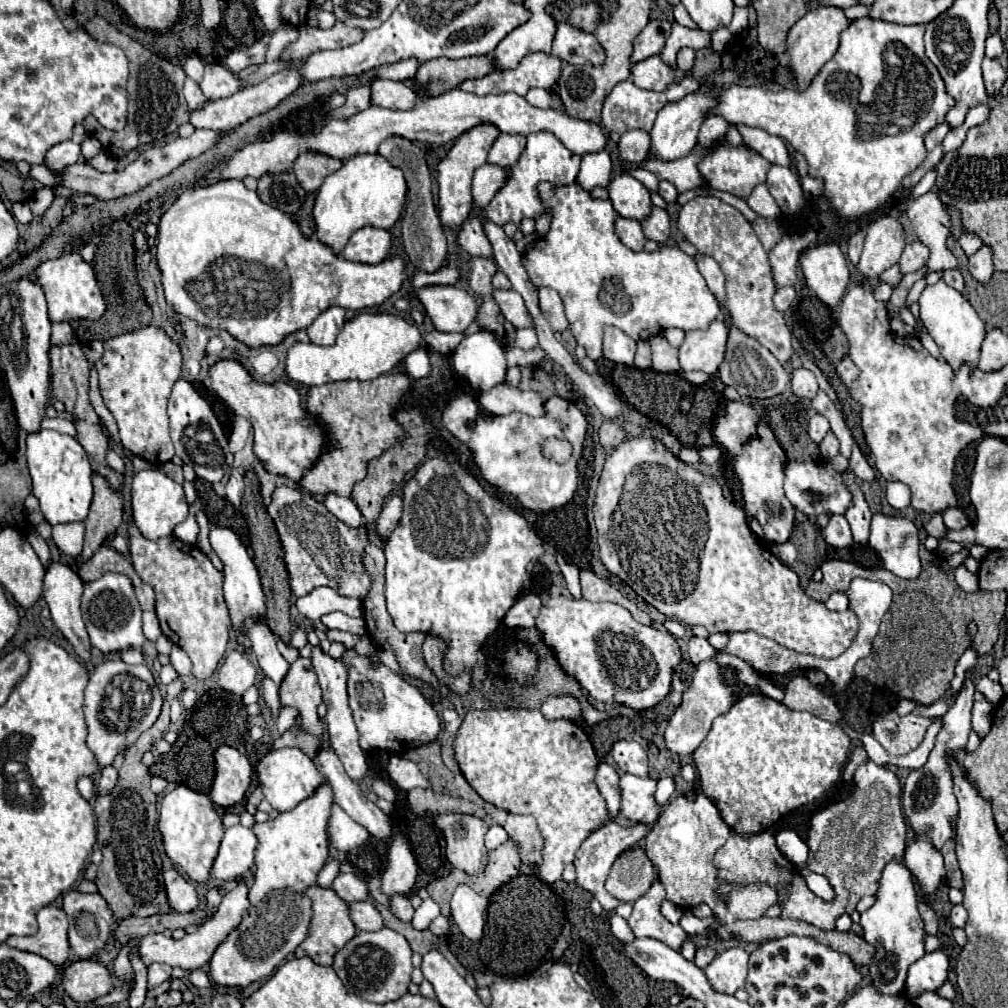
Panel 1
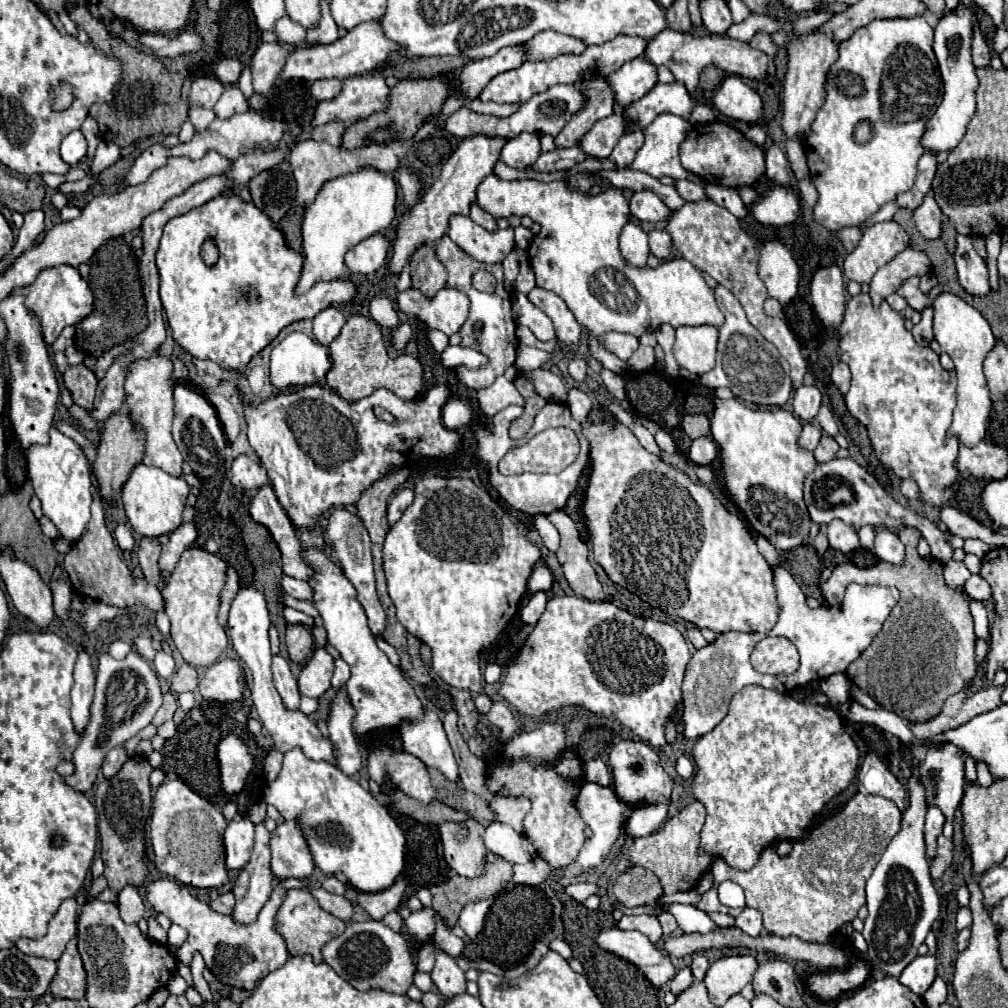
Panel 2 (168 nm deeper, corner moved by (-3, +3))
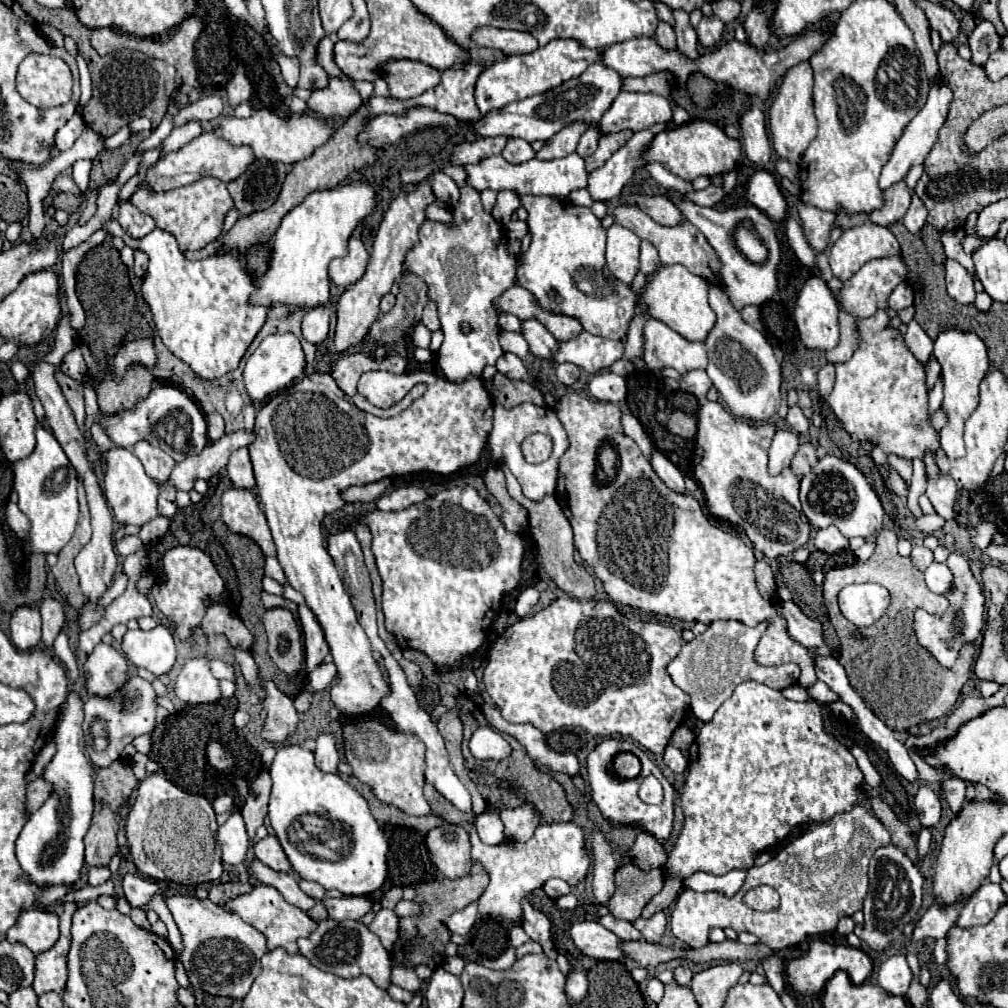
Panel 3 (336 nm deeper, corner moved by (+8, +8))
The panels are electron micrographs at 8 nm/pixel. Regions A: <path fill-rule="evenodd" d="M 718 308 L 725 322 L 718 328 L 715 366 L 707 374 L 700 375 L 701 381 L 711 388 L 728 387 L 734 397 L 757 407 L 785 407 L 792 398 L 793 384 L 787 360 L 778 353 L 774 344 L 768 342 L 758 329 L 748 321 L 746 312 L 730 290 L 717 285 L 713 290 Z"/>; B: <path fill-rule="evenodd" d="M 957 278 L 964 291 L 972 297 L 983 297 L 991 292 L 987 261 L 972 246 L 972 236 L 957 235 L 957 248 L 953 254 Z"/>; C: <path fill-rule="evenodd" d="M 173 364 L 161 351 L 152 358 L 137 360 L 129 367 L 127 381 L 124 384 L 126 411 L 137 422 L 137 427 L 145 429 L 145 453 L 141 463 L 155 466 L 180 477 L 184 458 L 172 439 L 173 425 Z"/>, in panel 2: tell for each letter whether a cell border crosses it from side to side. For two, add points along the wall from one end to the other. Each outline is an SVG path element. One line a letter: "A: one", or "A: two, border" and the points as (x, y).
A: one
B: one
C: one

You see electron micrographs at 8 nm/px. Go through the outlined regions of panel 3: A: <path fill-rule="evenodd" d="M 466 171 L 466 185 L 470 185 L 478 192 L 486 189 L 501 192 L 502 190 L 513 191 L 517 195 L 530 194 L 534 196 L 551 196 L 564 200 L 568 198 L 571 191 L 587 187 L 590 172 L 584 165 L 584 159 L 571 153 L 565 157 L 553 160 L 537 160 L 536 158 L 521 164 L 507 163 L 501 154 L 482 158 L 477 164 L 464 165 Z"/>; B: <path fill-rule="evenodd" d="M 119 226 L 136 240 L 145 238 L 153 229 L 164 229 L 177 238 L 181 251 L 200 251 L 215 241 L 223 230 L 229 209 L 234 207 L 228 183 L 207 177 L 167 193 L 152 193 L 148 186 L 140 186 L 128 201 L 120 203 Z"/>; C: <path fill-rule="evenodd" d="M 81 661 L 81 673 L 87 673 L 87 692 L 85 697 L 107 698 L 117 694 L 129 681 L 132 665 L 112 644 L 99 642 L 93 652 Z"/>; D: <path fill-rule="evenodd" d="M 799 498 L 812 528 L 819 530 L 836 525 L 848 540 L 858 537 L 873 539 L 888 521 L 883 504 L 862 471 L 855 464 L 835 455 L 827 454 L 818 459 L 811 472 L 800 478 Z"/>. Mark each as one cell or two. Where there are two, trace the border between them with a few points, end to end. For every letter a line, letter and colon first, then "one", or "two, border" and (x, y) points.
A: one
B: two, border (128, 201), (132, 202), (142, 212), (148, 214), (153, 219), (156, 227)
C: one
D: one

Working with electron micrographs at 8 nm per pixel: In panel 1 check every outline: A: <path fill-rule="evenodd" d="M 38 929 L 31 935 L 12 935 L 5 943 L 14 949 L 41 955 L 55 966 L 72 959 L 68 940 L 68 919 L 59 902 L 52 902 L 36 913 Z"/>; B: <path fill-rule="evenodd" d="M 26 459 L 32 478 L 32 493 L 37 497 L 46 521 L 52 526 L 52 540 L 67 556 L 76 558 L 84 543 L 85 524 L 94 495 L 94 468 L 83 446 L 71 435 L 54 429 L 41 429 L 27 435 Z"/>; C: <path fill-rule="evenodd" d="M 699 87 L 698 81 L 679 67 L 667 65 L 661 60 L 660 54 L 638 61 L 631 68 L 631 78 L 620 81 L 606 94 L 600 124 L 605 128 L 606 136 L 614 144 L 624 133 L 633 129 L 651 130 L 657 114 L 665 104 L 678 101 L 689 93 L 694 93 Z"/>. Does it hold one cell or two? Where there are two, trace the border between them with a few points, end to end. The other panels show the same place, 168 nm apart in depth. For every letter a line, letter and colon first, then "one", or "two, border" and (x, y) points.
A: one
B: two, border (83, 522), (64, 522), (53, 526)
C: two, border (688, 73), (682, 79), (674, 82), (662, 91), (638, 88), (632, 82), (631, 77)

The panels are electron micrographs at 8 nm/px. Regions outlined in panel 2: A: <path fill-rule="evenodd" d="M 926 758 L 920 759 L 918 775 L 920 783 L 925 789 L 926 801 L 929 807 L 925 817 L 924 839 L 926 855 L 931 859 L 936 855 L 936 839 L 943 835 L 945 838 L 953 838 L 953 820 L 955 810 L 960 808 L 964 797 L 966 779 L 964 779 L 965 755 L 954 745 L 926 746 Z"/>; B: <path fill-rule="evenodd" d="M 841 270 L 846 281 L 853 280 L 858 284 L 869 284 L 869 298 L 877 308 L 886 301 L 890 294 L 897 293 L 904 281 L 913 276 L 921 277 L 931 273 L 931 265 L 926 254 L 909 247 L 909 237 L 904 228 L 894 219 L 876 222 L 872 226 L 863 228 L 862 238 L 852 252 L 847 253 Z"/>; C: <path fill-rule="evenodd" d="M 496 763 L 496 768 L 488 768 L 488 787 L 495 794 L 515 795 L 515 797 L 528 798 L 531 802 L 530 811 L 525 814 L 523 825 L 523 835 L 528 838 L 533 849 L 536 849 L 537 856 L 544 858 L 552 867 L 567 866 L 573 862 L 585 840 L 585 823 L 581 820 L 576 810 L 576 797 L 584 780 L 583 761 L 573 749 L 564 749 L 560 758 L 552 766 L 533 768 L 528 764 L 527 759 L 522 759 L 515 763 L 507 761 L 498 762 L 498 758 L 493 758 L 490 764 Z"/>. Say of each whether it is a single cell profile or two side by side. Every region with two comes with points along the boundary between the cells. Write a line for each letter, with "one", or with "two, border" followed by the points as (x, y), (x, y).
A: two, border (929, 806), (935, 805), (945, 817), (942, 827), (943, 834)
B: two, border (908, 247), (900, 251), (890, 261), (884, 263), (873, 274), (869, 283)
C: one

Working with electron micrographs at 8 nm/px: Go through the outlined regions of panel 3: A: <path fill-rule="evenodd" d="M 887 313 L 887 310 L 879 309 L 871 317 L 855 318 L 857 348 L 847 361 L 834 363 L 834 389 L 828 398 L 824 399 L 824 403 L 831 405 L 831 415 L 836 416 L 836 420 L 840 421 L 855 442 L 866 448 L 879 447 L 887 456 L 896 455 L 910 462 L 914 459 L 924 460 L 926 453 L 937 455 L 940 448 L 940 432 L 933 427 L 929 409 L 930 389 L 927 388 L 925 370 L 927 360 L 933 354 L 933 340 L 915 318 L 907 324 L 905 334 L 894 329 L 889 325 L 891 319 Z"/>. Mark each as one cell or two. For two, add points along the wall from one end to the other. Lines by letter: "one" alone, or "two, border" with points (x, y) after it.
A: two, border (904, 334), (903, 340), (908, 350), (924, 366)

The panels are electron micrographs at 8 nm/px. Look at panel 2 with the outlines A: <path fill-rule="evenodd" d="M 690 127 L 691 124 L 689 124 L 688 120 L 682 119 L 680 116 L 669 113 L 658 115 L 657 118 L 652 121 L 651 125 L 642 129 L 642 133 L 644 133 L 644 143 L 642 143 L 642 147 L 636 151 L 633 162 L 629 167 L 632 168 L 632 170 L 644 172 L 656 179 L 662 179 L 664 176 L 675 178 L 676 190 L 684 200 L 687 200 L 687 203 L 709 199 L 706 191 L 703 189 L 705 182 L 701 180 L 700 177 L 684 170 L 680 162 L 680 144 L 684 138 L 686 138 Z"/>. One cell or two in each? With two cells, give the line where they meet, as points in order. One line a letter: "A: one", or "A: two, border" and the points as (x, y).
A: two, border (676, 179), (689, 179), (703, 186)

